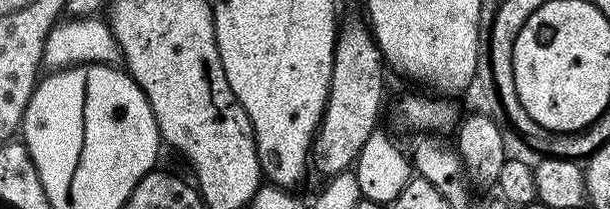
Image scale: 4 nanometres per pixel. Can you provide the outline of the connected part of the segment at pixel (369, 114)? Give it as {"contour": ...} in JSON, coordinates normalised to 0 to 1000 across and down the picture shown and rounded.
{"contour":[[[559,96],[551,163],[538,488],[525,565],[525,608],[518,627],[508,737],[510,785],[516,804],[520,789],[536,837],[559,828],[582,775],[593,703],[600,703],[600,665],[618,632],[623,517],[630,502],[633,297],[616,215],[608,134],[592,100]]]}

